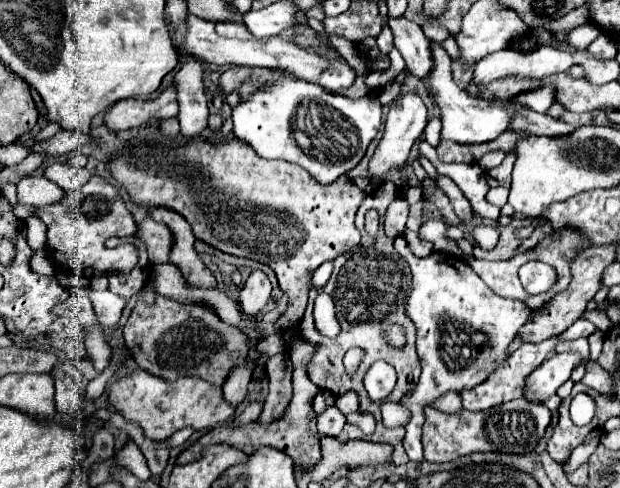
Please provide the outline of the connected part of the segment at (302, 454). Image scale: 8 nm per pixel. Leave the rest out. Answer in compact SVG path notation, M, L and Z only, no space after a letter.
M292 325L292 329L288 329L284 333L284 337L288 337L288 349L290 349L290 357L292 357L292 365L294 365L294 373L292 373L292 385L294 385L294 397L290 401L290 407L286 409L284 417L278 421L272 421L268 425L258 425L258 423L248 423L242 427L226 427L226 425L216 425L214 429L210 429L206 435L202 435L196 443L192 443L188 449L184 449L176 463L190 463L194 461L200 451L206 445L212 443L228 443L234 449L240 449L244 453L252 453L254 449L262 447L262 445L270 445L278 451L288 453L294 459L294 465L312 465L316 461L320 461L320 433L316 429L316 413L312 411L312 399L318 393L318 387L312 385L308 381L308 375L304 373L304 361L308 361L308 357L312 355L312 345L306 341L296 341L296 325Z

